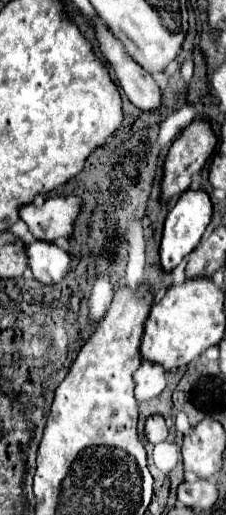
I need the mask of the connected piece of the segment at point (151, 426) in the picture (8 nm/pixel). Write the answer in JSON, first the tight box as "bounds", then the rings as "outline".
{"bounds":[144,415,168,445],"outline":[[[150,415],[146,419],[146,425],[144,425],[144,433],[146,433],[146,439],[156,445],[160,441],[166,441],[168,437],[168,427],[164,423],[164,417],[162,415]]]}

